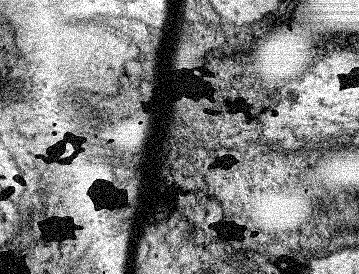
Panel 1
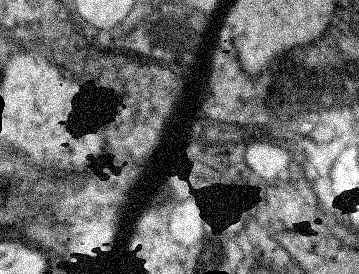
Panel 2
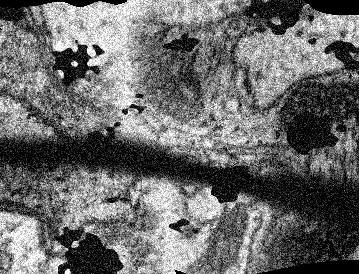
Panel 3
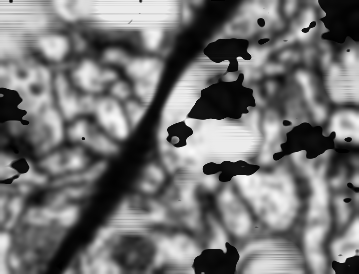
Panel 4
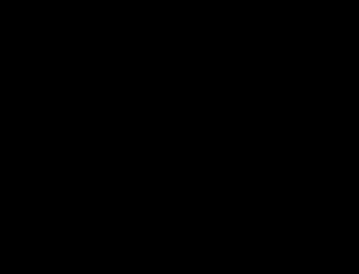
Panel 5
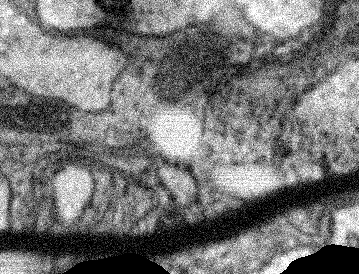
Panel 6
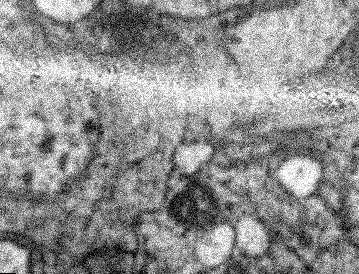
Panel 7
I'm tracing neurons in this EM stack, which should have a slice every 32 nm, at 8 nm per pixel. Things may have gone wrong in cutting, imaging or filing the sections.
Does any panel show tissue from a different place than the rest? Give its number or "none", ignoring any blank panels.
4

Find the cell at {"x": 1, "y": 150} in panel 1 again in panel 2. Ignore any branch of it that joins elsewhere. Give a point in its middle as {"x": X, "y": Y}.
{"x": 347, "y": 174}

